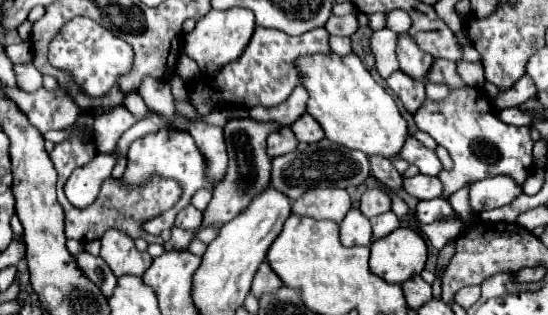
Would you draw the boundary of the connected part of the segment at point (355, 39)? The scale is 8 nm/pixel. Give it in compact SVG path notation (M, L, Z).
M359 26L357 32L351 36L351 42L353 42L353 52L361 58L361 62L367 66L367 70L373 70L375 66L375 58L369 50L369 38L371 38L373 30L369 26Z

